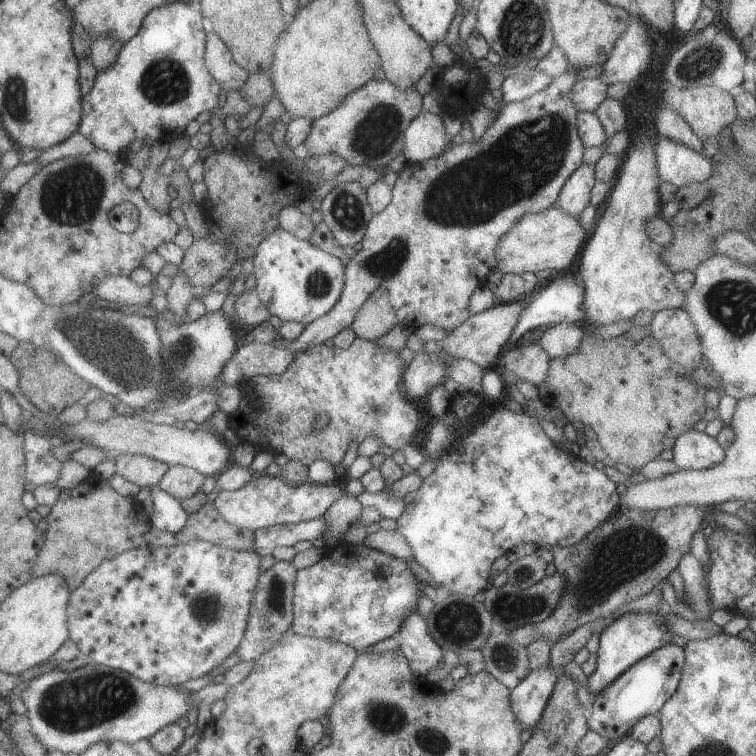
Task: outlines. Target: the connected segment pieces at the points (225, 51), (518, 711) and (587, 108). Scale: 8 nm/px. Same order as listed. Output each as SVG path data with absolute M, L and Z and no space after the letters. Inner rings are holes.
M214 30L209 34L209 47L206 60L210 70L225 90L244 90L253 73L240 66L226 41Z
M552 665L531 670L516 688L511 689L512 712L525 736L540 722L560 672Z
M602 78L578 79L572 86L572 104L578 112L594 113L596 108L607 99L607 86Z

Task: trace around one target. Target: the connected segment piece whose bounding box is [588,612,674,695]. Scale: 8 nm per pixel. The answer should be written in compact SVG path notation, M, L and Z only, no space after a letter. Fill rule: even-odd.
M626 612L616 617L600 634L599 649L597 652L597 670L588 677L589 691L594 695L610 682L614 682L627 668L642 660L654 650L670 644L672 636L664 624L662 614L650 612Z

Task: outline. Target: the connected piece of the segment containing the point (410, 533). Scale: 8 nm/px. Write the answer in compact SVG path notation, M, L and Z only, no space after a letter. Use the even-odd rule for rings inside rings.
M500 406L492 412L482 424L478 424L472 433L465 433L456 439L453 447L446 450L436 462L436 468L426 478L423 478L422 486L416 491L413 501L404 506L402 516L397 518L397 531L404 535L412 548L414 560L422 565L432 576L436 586L441 586L451 594L460 594L474 597L481 590L490 587L490 568L492 564L507 554L511 548L518 544L535 544L537 547L549 544L553 547L569 547L582 540L586 534L598 528L604 520L610 518L610 513L621 503L620 494L618 494L617 483L608 478L603 470L597 469L595 465L590 465L583 461L579 456L572 454L567 450L562 450L554 444L548 434L544 432L538 419L529 416L526 412L514 412L508 406Z

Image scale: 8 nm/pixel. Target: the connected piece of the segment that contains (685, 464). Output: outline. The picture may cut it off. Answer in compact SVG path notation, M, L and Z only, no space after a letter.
M688 431L682 433L673 446L673 460L680 469L704 470L720 464L725 458L725 450L705 432Z

